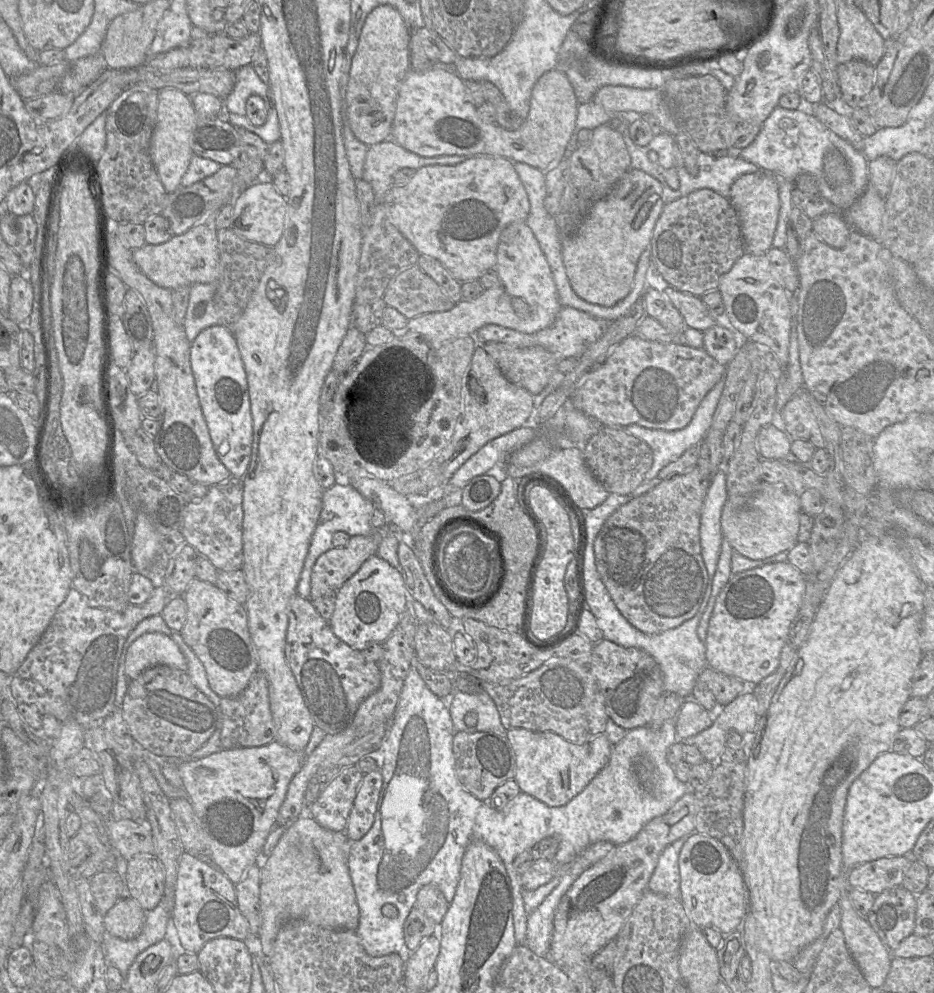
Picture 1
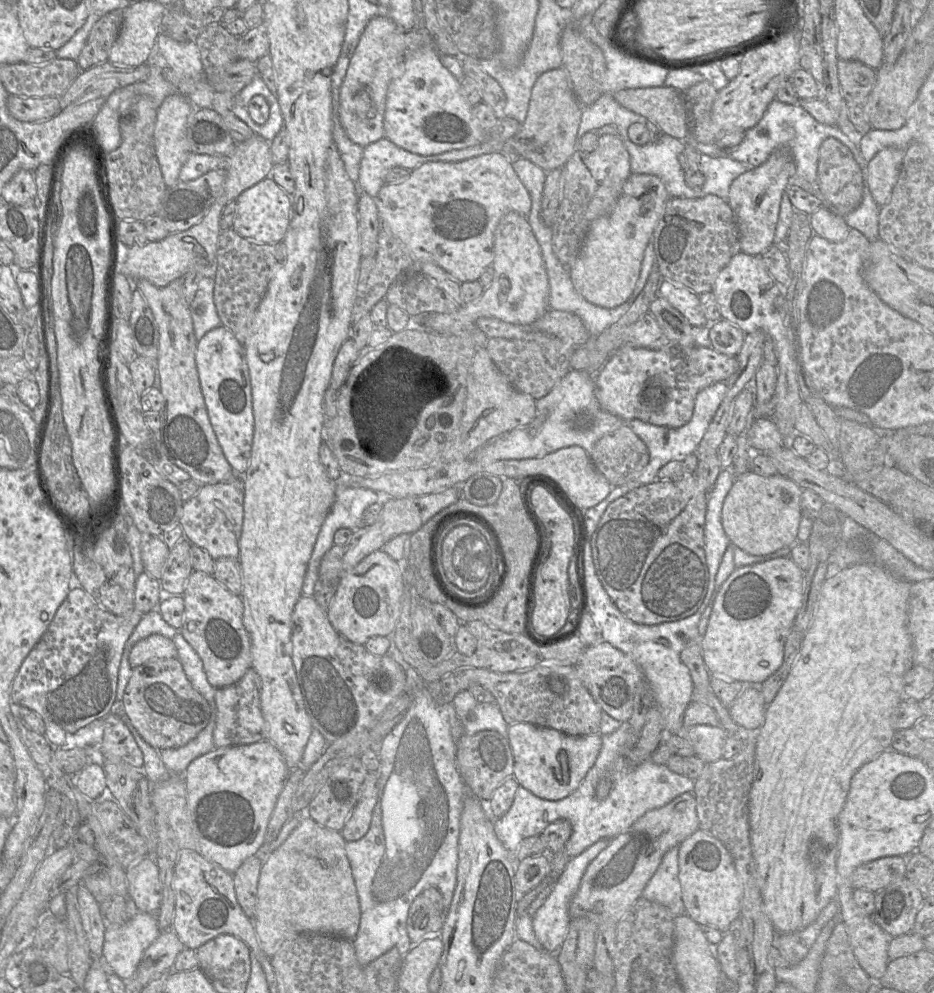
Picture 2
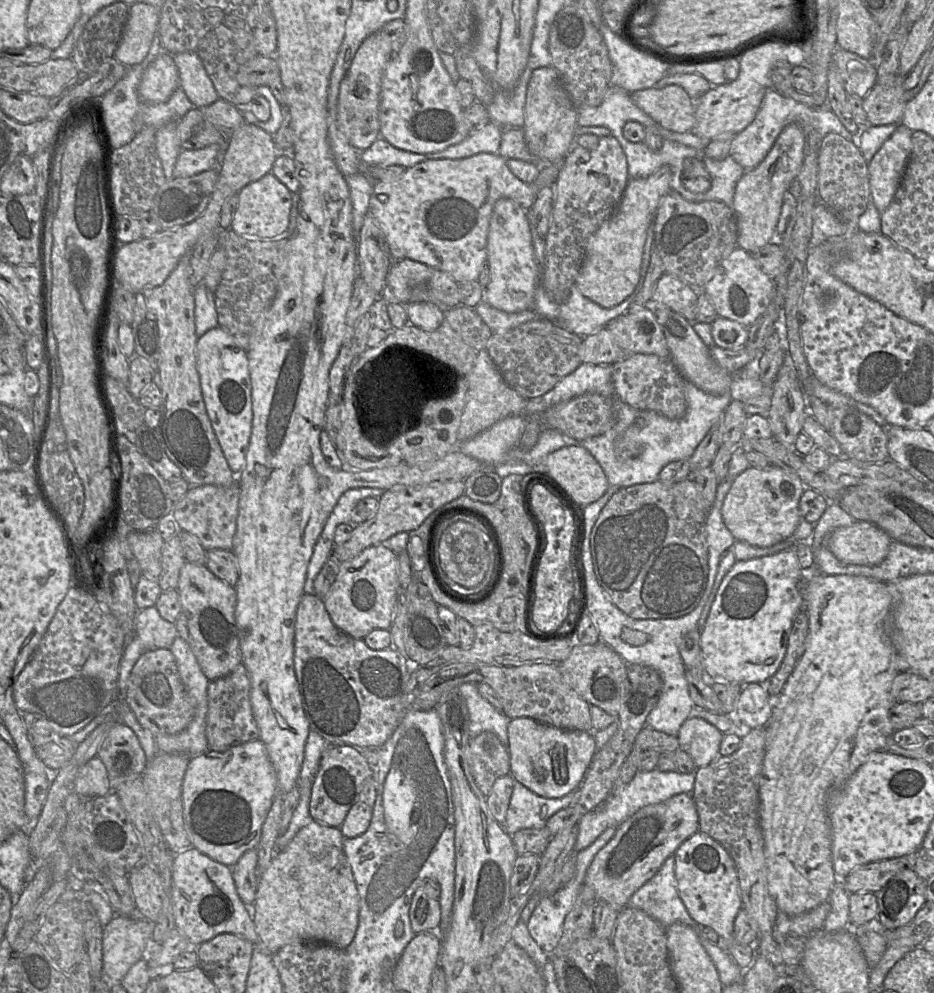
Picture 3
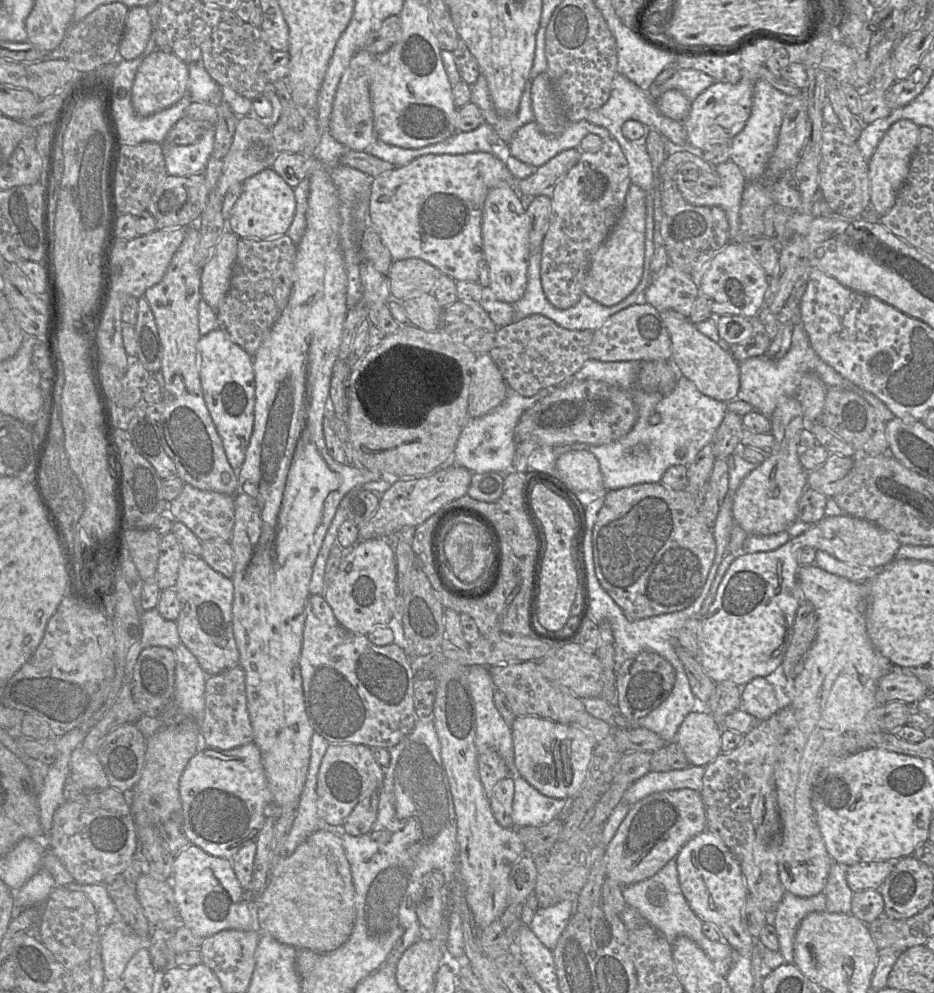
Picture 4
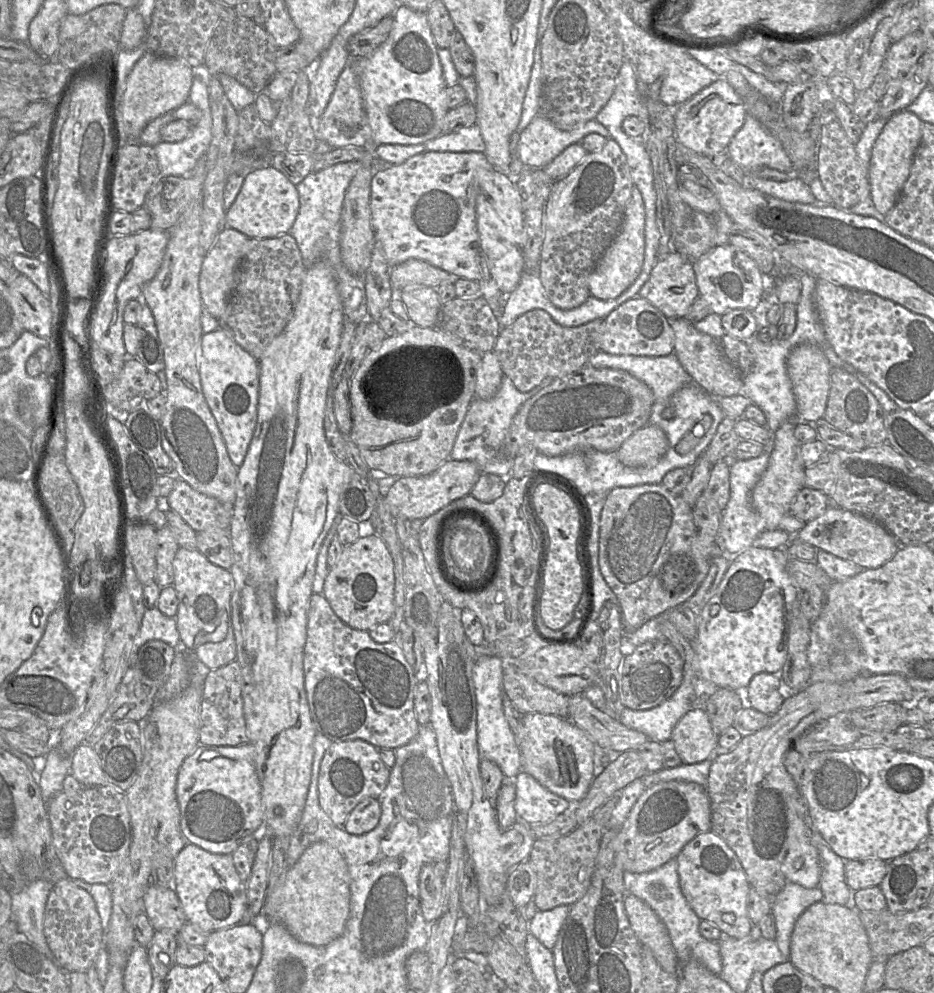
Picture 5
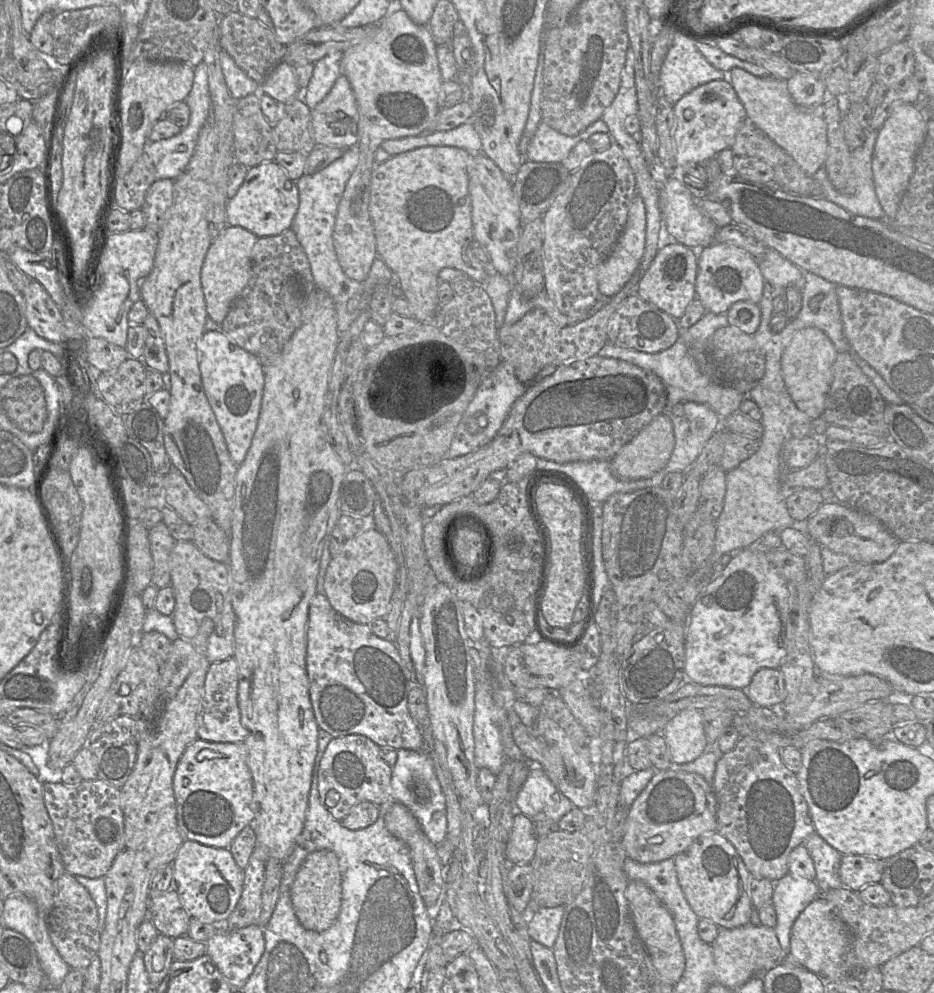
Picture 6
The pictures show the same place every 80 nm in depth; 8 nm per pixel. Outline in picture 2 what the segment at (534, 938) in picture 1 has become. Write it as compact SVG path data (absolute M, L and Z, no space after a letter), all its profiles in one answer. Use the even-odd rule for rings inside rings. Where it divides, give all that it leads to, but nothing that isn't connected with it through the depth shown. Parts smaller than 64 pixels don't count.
M600 839L577 856L570 858L567 865L554 883L546 900L532 916L533 932L544 951L555 956L556 952L561 947L567 935L570 921L570 916L568 913L569 902L578 890L581 879L588 865L604 848L608 846L609 842L610 839Z

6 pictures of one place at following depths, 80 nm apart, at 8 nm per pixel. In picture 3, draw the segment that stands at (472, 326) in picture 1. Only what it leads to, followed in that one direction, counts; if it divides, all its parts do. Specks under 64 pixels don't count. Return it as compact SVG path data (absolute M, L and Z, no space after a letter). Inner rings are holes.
M507 198L499 199L493 207L487 240L487 264L490 280L483 301L507 313L533 309L540 268L534 255L531 226L526 211Z

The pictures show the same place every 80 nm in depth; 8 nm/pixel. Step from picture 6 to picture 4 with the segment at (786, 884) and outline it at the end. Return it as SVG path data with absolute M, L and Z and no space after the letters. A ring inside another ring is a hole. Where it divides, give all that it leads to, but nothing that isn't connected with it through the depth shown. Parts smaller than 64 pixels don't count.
M785 891L770 921L776 929L779 952L785 963L794 962L794 943L800 922L812 912L826 910L826 896L819 893L809 898L798 897Z

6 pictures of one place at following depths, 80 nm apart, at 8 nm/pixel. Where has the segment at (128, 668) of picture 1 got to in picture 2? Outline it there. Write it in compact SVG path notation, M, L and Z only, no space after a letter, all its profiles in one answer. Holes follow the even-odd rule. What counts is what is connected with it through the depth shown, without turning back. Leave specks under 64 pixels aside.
M153 634L140 640L130 652L129 664L134 669L152 658L177 658L174 641L160 634Z

